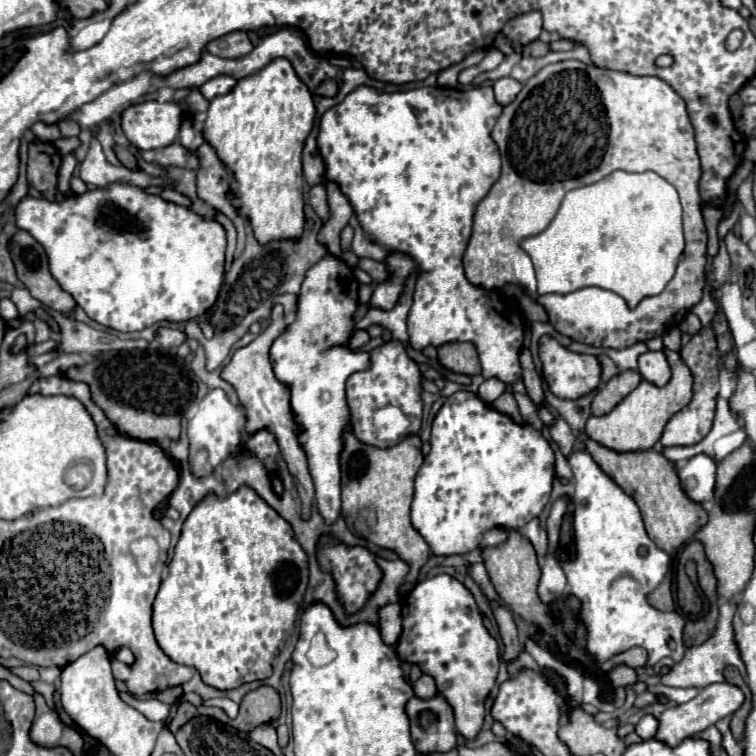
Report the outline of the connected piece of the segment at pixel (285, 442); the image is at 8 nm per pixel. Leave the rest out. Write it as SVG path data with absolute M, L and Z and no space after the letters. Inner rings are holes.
M274 305L272 307L272 319L270 319L268 327L252 343L248 343L246 347L240 347L232 355L230 363L222 369L222 379L228 381L236 389L238 401L246 409L246 431L254 433L254 431L266 427L276 435L280 453L288 463L288 469L290 469L290 473L294 477L294 483L298 487L298 495L302 499L302 517L308 519L310 517L310 507L314 503L314 483L312 483L312 477L310 477L310 471L308 471L306 455L304 455L304 451L298 443L298 437L296 437L296 425L294 425L292 411L290 411L290 401L288 401L290 393L274 377L272 363L270 363L270 357L268 357L268 349L270 349L272 341L284 331L284 327L286 327L286 323L284 323L284 317L282 317L282 305Z

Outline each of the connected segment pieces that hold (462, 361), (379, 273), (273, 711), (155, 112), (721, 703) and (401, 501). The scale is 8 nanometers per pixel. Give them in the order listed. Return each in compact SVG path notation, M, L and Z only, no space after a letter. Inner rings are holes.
M446 343L438 347L438 359L446 369L452 369L456 373L464 375L476 375L480 373L480 361L476 347L472 343Z
M358 259L356 267L360 267L362 271L366 271L372 277L374 283L380 283L380 281L384 281L384 277L388 277L384 263L374 261L374 259Z
M260 687L256 691L250 691L244 695L240 703L240 715L230 721L226 719L218 709L212 707L198 707L198 713L202 715L212 715L240 731L252 731L262 723L274 723L280 717L280 695L272 687Z
M144 101L122 111L122 131L136 149L160 149L178 137L182 103Z
M730 683L708 685L706 689L698 691L698 695L692 701L682 703L672 709L666 709L658 719L658 731L656 731L654 739L664 741L666 745L680 745L680 741L698 735L700 731L714 725L718 719L732 715L742 703L744 703L744 693L736 685L730 685Z
M351 428L344 431L344 451L342 451L342 515L350 529L354 529L362 539L378 547L396 551L402 561L410 565L408 581L402 593L408 593L416 585L420 569L430 557L430 547L422 535L410 523L410 503L414 495L414 477L424 461L418 445L418 435L410 435L394 447L378 449L364 445L350 435Z

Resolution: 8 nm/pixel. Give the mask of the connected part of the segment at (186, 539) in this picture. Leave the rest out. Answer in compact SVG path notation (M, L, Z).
M250 487L218 499L208 495L188 515L168 575L154 601L152 627L156 641L172 661L194 667L202 681L228 691L272 675L272 661L284 647L284 637L294 629L296 613L308 587L308 557L292 527L270 509Z

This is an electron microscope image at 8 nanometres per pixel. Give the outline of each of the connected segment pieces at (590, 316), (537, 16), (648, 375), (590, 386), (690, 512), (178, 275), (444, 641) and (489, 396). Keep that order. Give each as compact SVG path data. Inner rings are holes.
M560 61L546 65L522 87L516 99L504 107L502 115L498 117L492 129L492 139L502 155L502 173L488 191L488 195L478 203L474 213L472 237L464 253L464 271L466 279L472 285L478 285L486 291L500 289L506 283L520 285L526 291L526 295L530 295L548 311L550 323L560 335L566 335L572 341L586 343L592 347L626 349L640 341L662 337L668 329L674 329L682 323L686 313L690 313L690 309L700 301L706 287L704 267L706 267L708 235L702 219L702 199L698 195L700 159L696 153L694 129L686 113L686 103L666 81L658 77L636 77L630 73L600 69L596 65L586 65L582 61ZM616 169L636 171L636 173L654 171L678 189L684 207L686 249L680 257L676 275L660 295L644 299L636 309L628 309L622 297L600 287L584 287L566 295L544 295L542 299L536 293L536 277L532 261L520 249L520 241L548 227L548 221L552 221L556 209L560 207L560 201L568 191L568 179L576 181L578 185L584 185L598 181L600 177Z
M530 11L530 13L524 13L520 17L514 17L512 21L508 21L502 29L502 33L514 41L514 43L520 43L520 45L528 45L532 41L538 39L538 35L542 33L542 13L536 13L536 11Z
M648 351L638 357L638 371L640 375L654 383L654 385L666 385L670 379L670 367L662 351Z
M542 335L540 337L540 349L538 349L540 361L542 361L542 377L548 383L548 389L560 397L560 399L580 399L598 389L602 381L602 367L594 355L580 355L572 353L566 347L562 347L554 337Z
M582 435L580 439L586 443L588 453L600 465L600 469L610 479L614 479L614 483L624 493L628 493L636 501L636 505L642 513L648 537L660 549L664 549L668 555L674 557L678 553L676 549L682 547L686 541L690 541L694 537L694 533L706 523L706 511L702 509L700 503L690 501L686 497L686 493L680 487L674 465L666 457L662 457L662 453L656 453L654 449L636 451L636 453L618 453L618 451L612 451L608 447L588 439L586 435Z
M108 185L102 189L92 189L84 195L76 195L76 197L66 197L62 203L54 201L46 201L42 197L24 197L24 201L20 201L20 205L16 205L16 225L24 231L28 231L46 251L48 255L48 263L50 263L50 273L52 277L60 283L60 287L64 291L68 291L74 301L86 311L86 315L90 319L94 319L96 323L104 325L104 327L112 327L116 331L140 331L144 327L150 327L156 321L186 321L186 319L194 319L202 313L206 313L220 291L222 285L222 277L224 277L224 251L226 251L226 231L222 229L220 223L216 221L206 221L200 215L196 215L194 211L190 211L188 207L176 205L176 203L168 203L164 199L160 199L158 195L148 195L144 193L140 187L134 185Z
M436 575L428 577L422 583L418 583L404 599L402 603L402 635L400 645L396 645L396 655L400 661L418 665L422 673L428 673L434 677L438 693L452 705L456 729L462 737L474 739L484 723L484 699L496 685L498 669L500 669L500 647L498 641L488 633L484 627L482 615L478 611L478 605L472 597L472 593L454 577L450 575Z
M486 379L480 389L478 389L478 395L482 401L486 403L492 403L494 399L498 399L502 393L506 391L506 385L502 381L496 381L496 379Z

